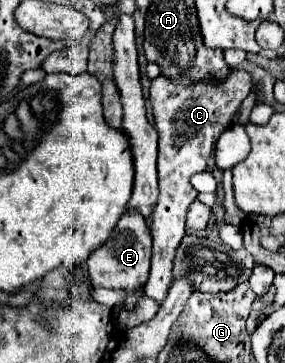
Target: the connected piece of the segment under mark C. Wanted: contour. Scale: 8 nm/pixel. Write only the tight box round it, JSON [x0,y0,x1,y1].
[144,69,252,303]

